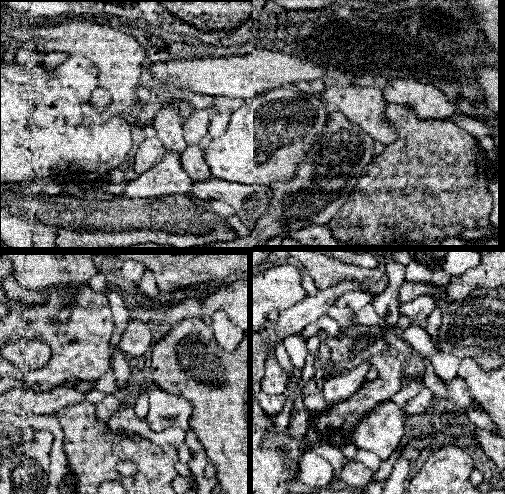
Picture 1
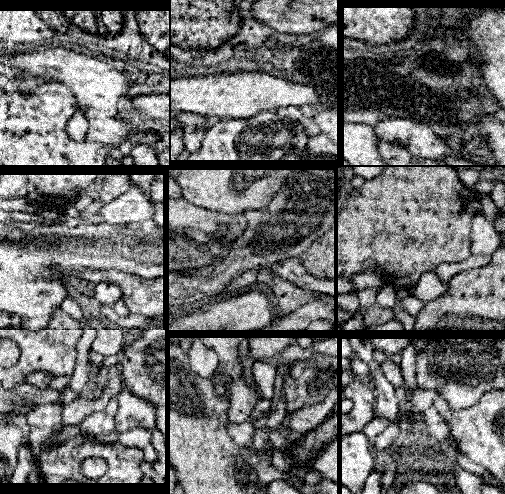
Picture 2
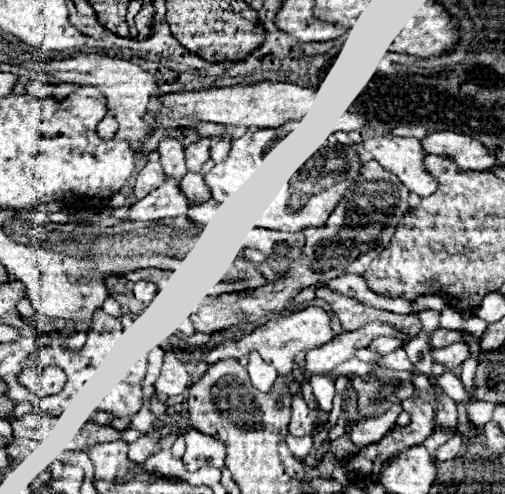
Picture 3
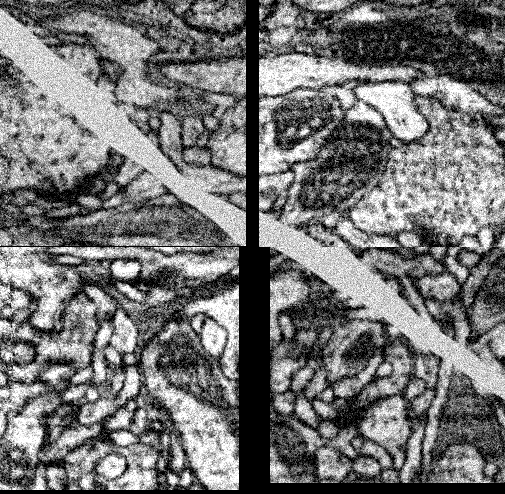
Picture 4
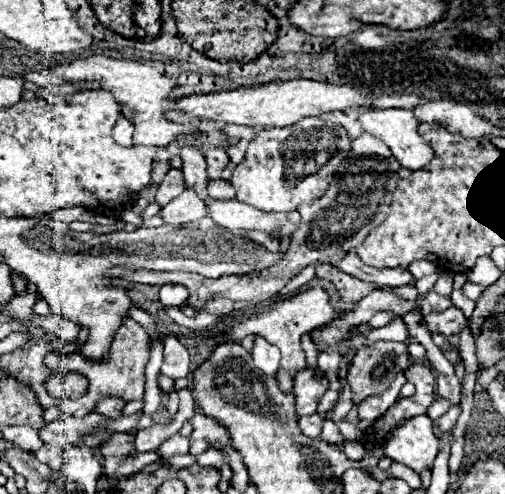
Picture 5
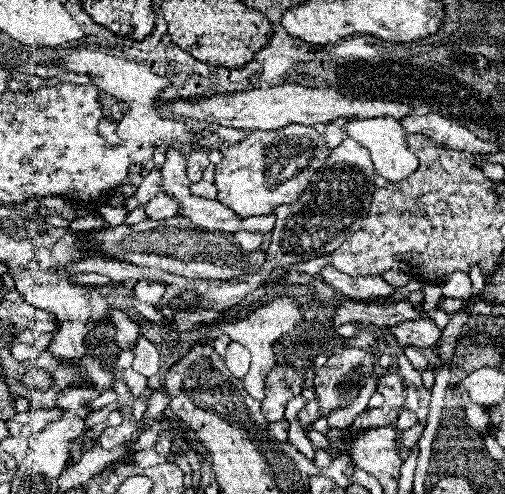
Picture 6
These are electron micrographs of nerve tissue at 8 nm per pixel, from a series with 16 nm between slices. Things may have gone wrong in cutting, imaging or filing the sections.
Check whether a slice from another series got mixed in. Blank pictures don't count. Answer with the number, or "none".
none

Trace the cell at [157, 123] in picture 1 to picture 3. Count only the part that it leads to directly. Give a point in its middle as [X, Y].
[172, 158]

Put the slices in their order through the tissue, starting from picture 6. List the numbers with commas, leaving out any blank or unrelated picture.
6, 4, 5, 2, 3, 1

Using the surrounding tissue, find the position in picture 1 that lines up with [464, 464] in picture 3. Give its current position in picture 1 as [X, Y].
[431, 418]

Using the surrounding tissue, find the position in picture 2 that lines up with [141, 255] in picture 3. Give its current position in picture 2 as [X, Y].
[104, 258]

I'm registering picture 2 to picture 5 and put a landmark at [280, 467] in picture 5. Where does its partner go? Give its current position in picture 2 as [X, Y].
[208, 472]

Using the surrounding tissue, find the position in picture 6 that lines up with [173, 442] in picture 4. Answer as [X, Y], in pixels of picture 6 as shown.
[199, 460]

